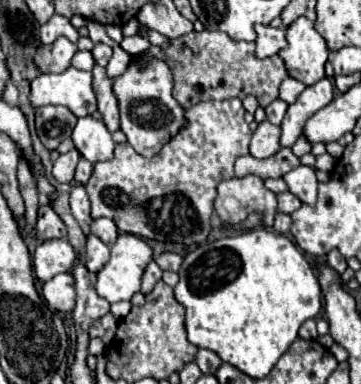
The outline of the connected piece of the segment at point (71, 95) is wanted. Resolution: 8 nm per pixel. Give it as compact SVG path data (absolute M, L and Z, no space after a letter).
M68 68L60 74L40 74L32 80L29 100L32 106L60 104L72 110L78 118L96 110L96 96L92 92L92 72Z

